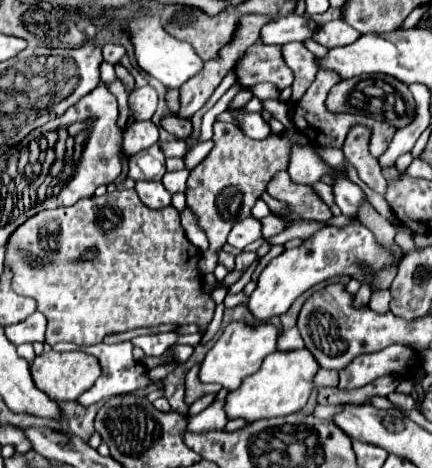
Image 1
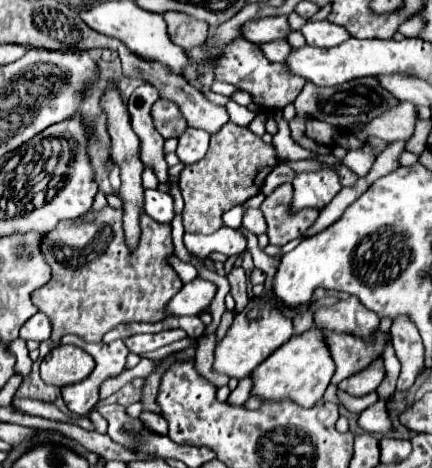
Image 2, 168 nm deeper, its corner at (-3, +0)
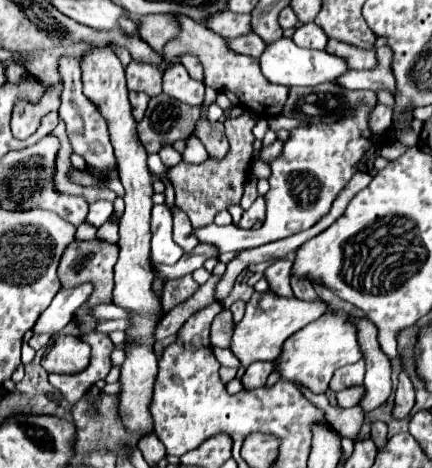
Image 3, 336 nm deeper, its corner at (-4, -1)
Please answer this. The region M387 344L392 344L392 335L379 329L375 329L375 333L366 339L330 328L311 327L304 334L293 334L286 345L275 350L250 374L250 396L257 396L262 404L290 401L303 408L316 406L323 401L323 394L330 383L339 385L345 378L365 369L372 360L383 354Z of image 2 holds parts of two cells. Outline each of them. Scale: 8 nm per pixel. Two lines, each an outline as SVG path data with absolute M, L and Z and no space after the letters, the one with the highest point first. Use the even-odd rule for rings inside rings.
M314 326L304 334L293 334L286 345L275 350L250 374L250 396L257 396L262 404L282 404L283 401L290 401L296 406L310 408L323 401L323 394L331 383L334 370L333 359L324 342L323 333L319 327Z
M330 328L320 329L335 366L331 379L333 385L339 385L345 378L365 369L372 360L383 354L387 344L392 344L390 332L379 329L375 329L369 339Z

